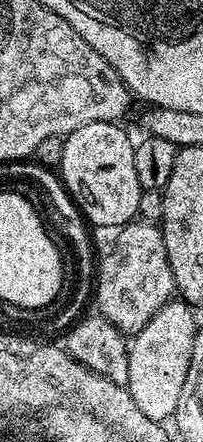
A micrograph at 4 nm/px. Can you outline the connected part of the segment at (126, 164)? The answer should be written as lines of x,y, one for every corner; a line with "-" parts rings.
112,121
88,123
66,134
62,145
61,182
92,226
121,227
139,216
138,204
143,189
136,179
135,142
130,141
121,124

